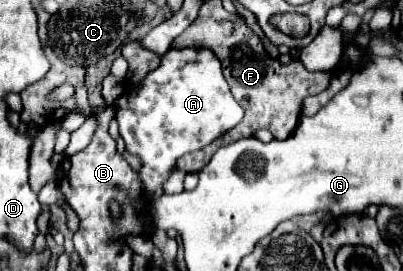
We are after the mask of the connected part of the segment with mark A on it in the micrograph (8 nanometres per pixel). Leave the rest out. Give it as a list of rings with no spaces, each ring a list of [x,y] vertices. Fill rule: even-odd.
[[[172,48],[168,50],[162,56],[160,66],[144,78],[140,92],[132,92],[130,82],[126,80],[126,92],[116,100],[116,108],[118,108],[116,118],[120,124],[120,136],[126,142],[126,150],[130,154],[140,156],[144,164],[138,176],[146,184],[144,192],[150,200],[156,200],[158,196],[162,196],[162,182],[170,176],[170,170],[174,168],[180,156],[208,146],[210,142],[220,138],[224,132],[234,128],[244,116],[244,110],[234,100],[222,76],[222,66],[210,48],[180,48],[180,50]]]

